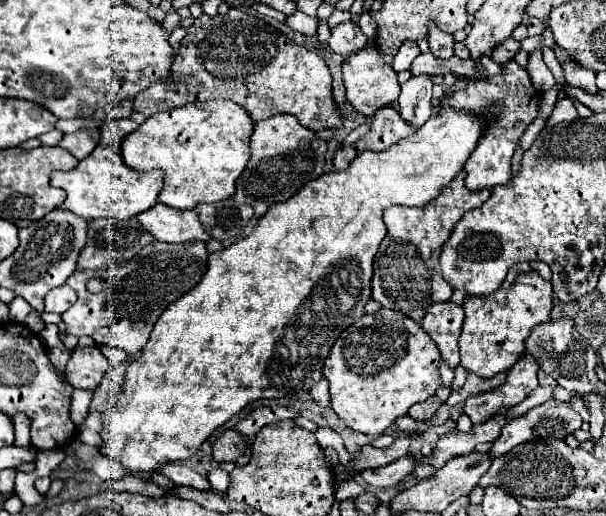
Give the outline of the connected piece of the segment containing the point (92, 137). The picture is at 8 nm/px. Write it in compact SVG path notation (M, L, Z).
M84 128L84 130L78 130L74 134L66 134L58 146L68 150L72 156L76 156L78 160L86 158L94 148L96 144L100 142L100 130L98 128Z

